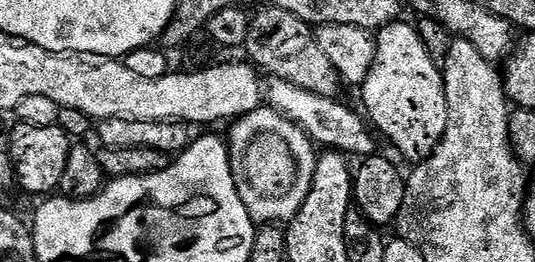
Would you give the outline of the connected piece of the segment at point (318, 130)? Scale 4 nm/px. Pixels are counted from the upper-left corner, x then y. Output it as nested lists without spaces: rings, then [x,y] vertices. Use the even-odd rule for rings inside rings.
[[[269,78],[266,83],[267,106],[297,123],[313,144],[324,149],[341,152],[348,157],[353,157],[352,155],[367,157],[377,154],[377,136],[374,134],[373,128],[369,126],[362,115],[360,117],[346,104],[340,102],[339,98],[327,99],[324,96],[318,96],[317,93],[307,92],[306,89],[292,85],[288,81]]]

